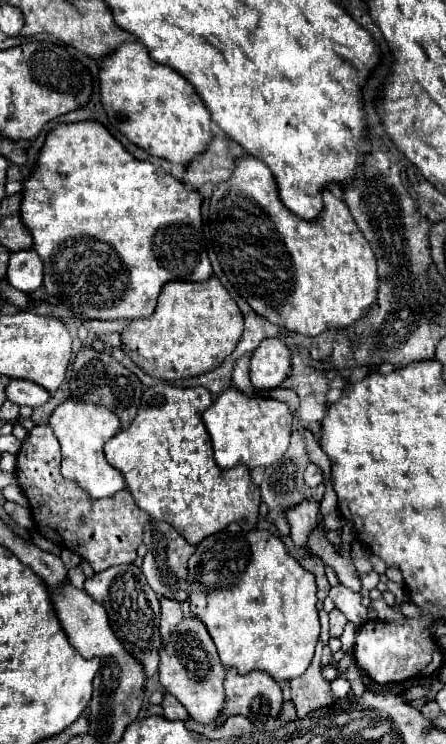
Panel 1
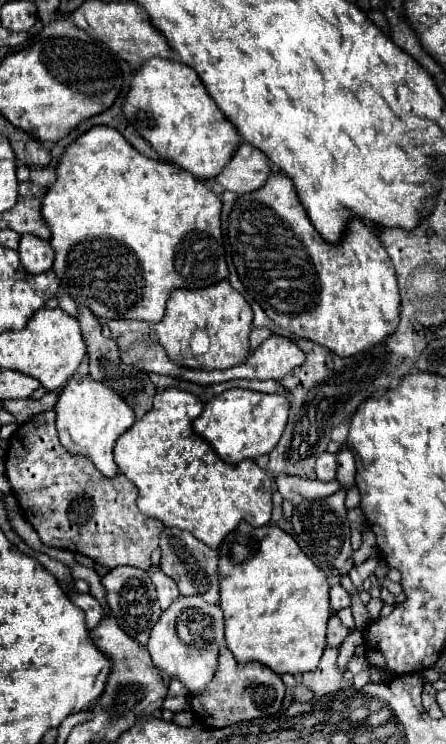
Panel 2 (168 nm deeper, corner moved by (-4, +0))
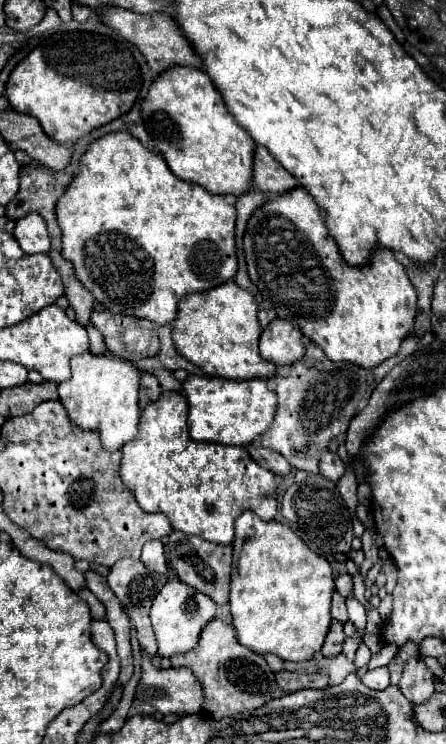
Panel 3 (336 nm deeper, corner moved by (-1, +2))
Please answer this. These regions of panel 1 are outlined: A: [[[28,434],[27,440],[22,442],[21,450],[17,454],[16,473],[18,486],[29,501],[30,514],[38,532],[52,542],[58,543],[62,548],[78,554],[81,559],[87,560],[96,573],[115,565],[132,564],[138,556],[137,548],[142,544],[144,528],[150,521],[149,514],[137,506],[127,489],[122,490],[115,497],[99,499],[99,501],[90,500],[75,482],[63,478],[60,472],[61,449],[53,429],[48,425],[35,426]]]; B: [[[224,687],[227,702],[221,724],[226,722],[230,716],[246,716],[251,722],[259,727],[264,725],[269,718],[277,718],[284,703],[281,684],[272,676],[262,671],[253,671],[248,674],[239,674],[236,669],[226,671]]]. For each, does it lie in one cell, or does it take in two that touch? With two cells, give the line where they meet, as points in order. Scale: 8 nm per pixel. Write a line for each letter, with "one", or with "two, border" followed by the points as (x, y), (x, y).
A: one
B: one

